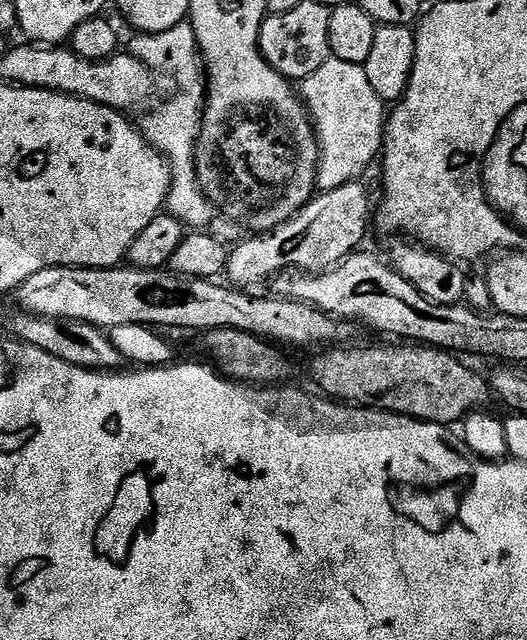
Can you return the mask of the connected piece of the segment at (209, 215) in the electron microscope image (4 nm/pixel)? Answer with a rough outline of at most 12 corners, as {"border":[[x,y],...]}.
{"border":[[186,21],[134,34],[128,54],[181,83],[139,130],[173,170],[168,214],[209,229],[197,179],[203,60]]}

